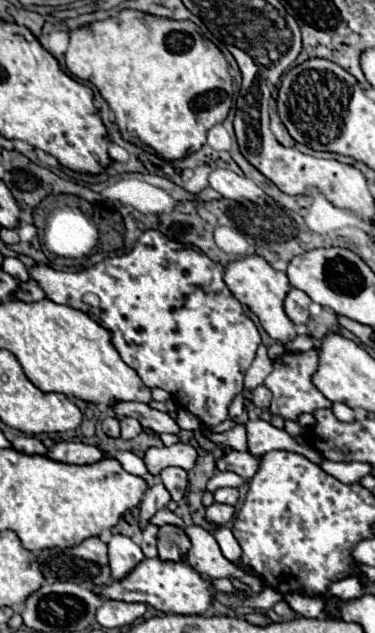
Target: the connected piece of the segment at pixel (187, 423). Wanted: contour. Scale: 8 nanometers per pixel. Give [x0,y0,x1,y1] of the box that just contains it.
[176,409,201,432]

